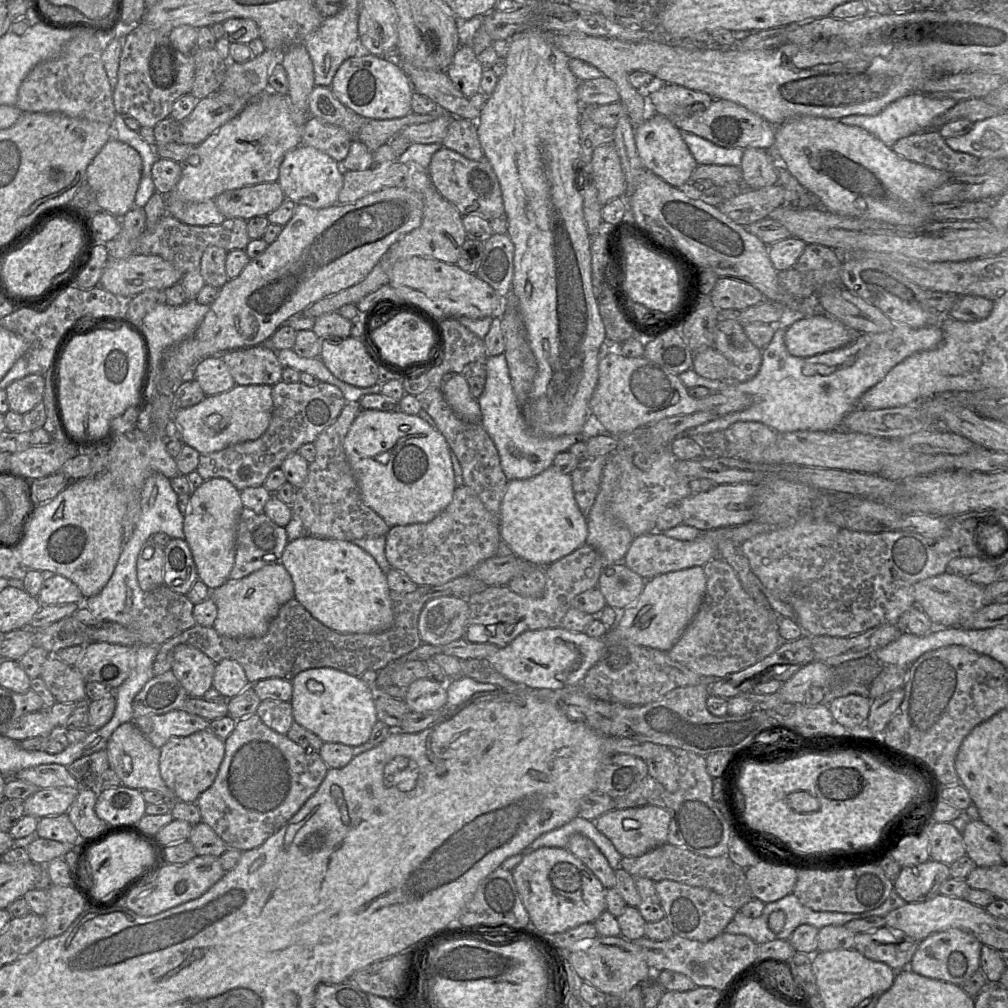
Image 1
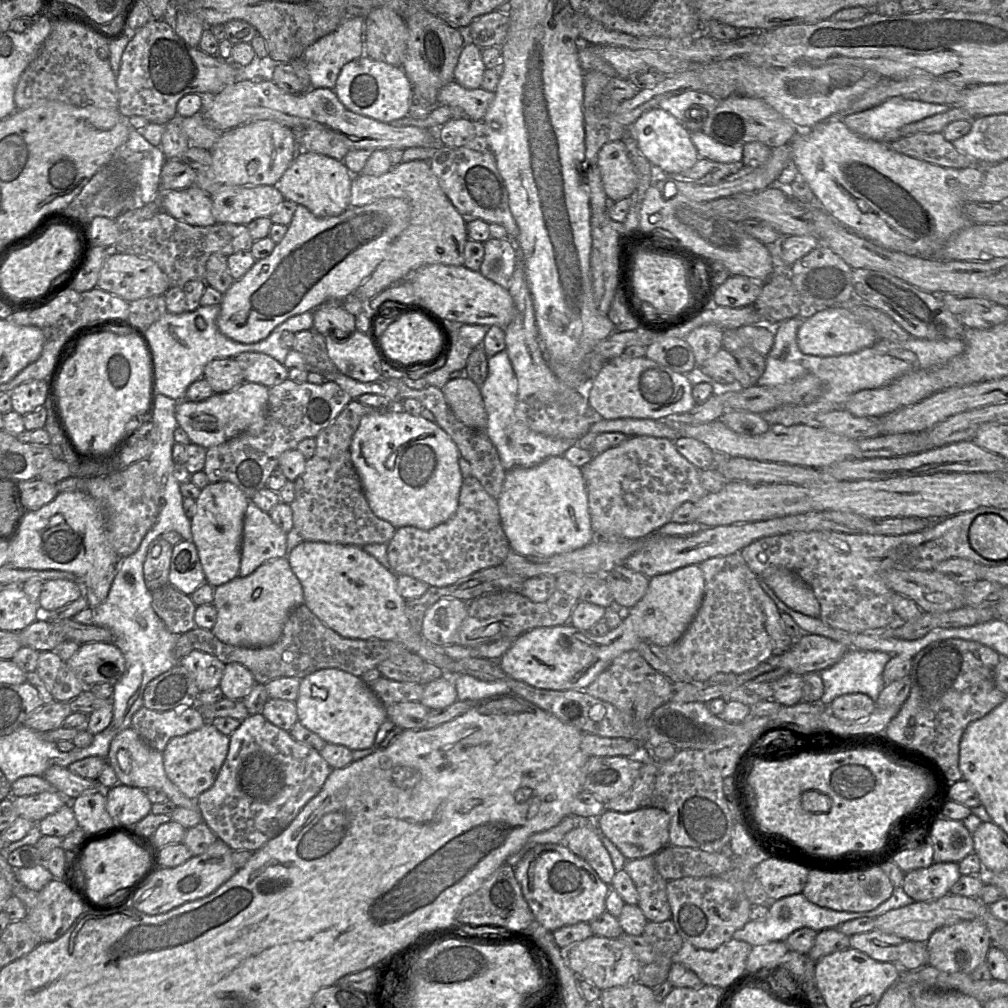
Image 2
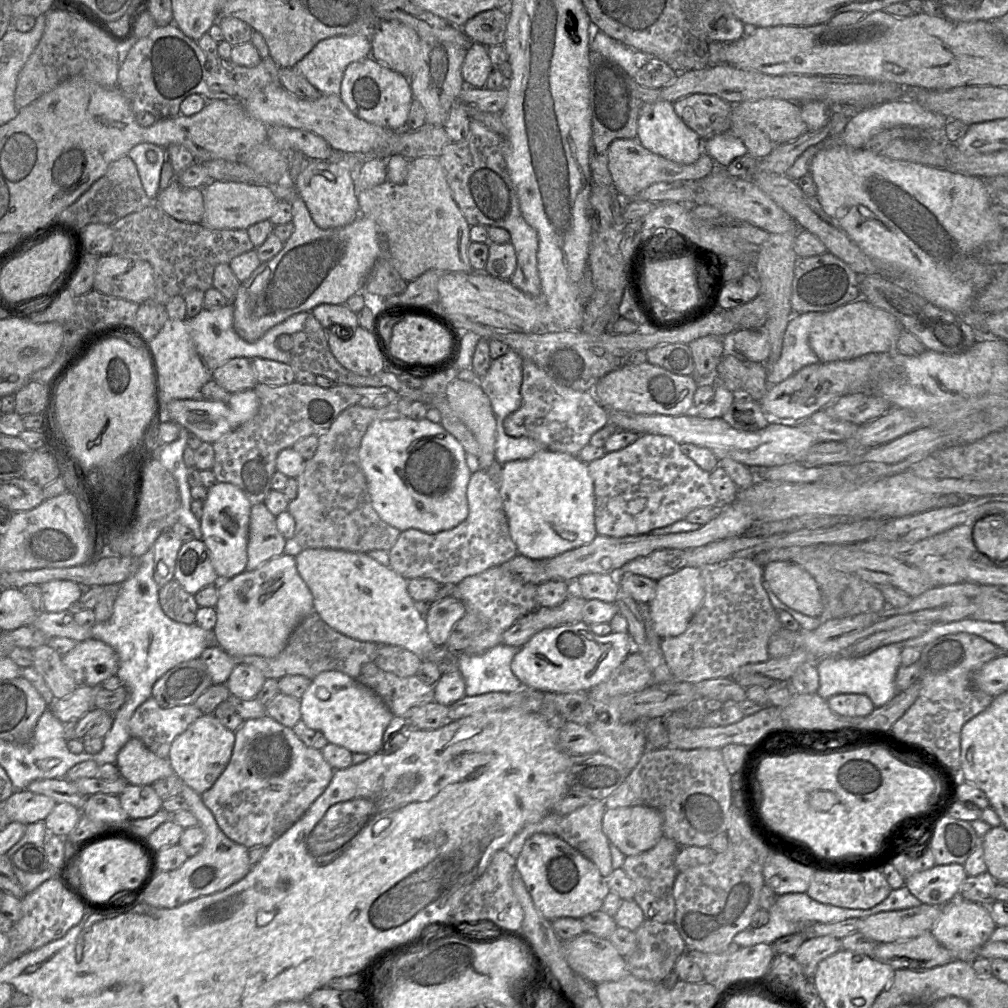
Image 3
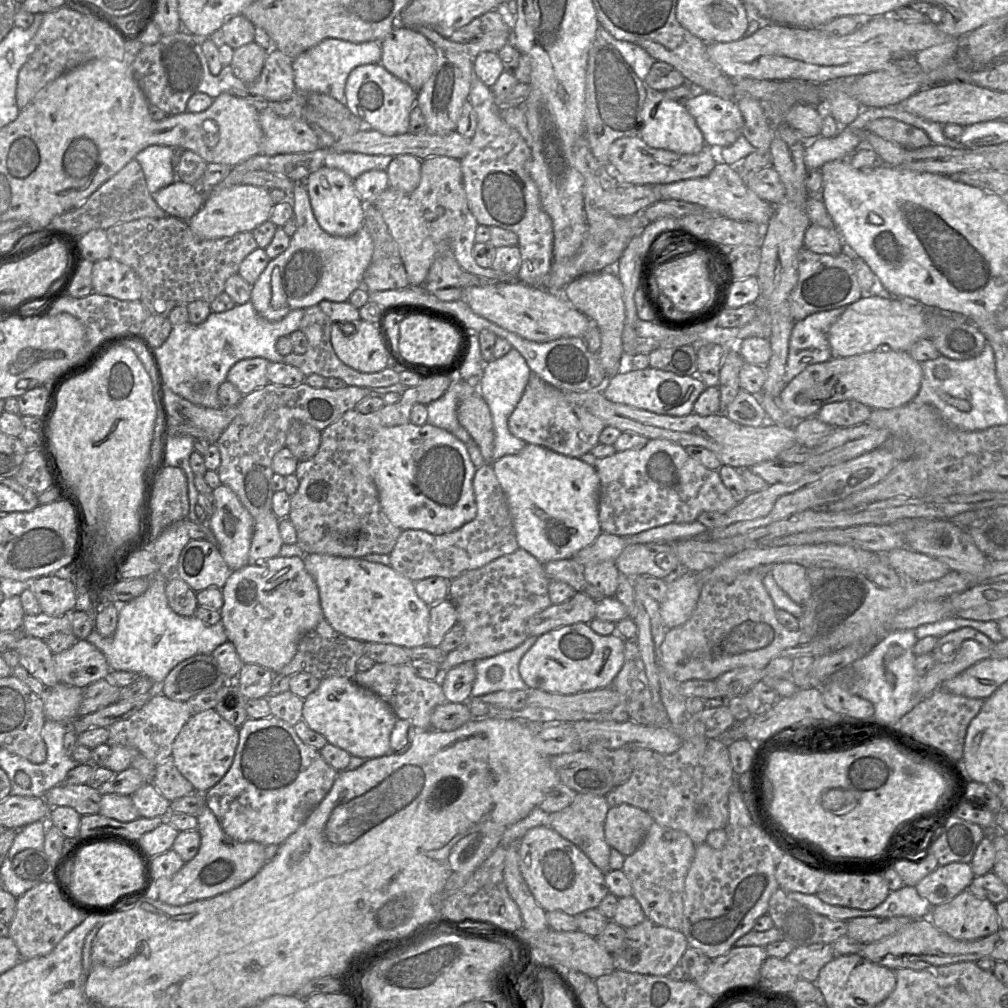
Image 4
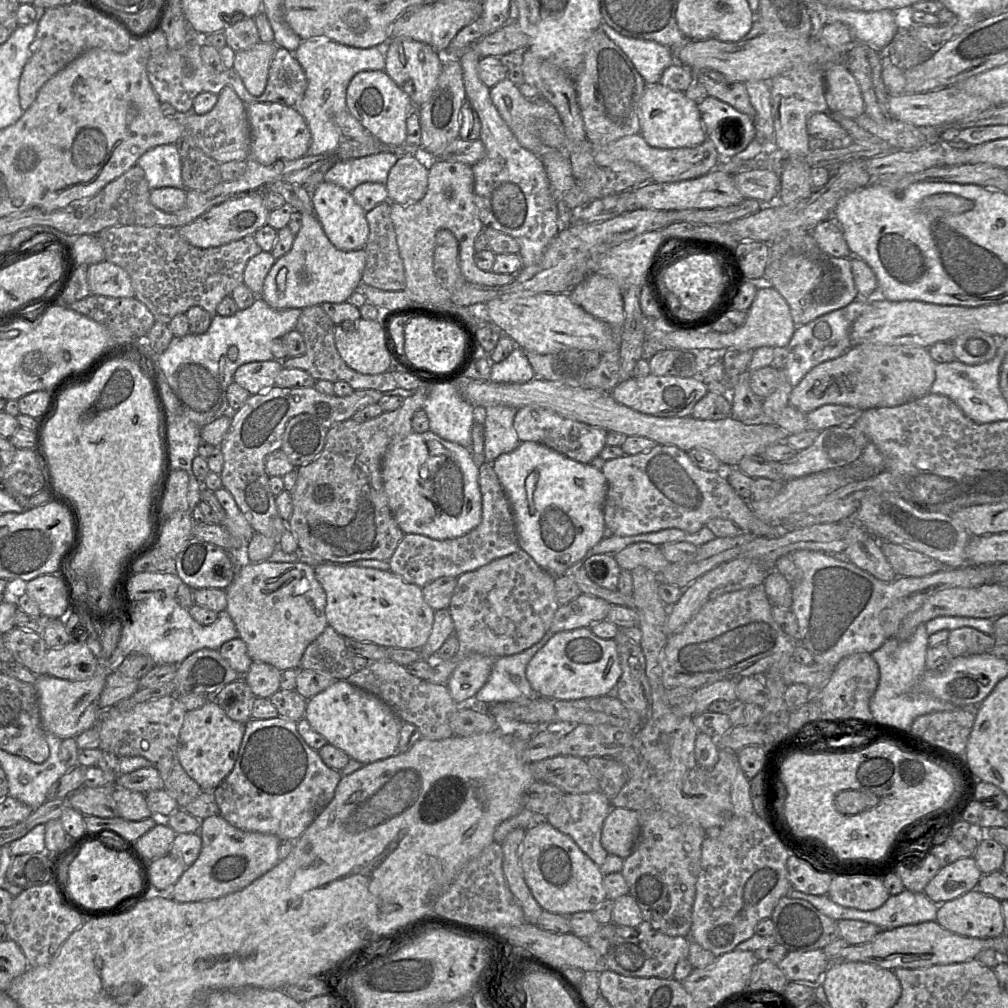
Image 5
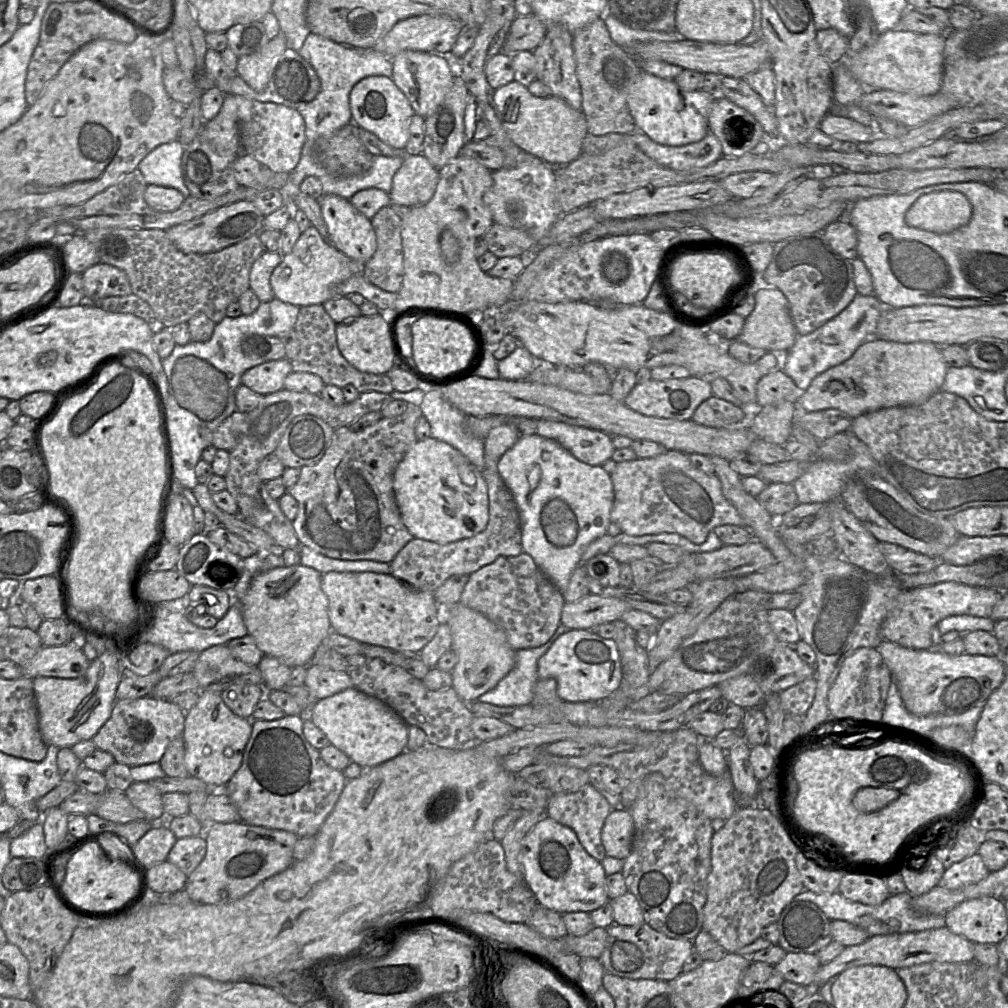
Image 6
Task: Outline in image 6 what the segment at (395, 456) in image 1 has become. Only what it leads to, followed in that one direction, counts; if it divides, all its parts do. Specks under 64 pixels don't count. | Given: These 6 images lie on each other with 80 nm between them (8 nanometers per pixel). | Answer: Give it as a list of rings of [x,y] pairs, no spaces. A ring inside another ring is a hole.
[[[433,437],[417,440],[394,472],[394,493],[403,523],[419,539],[448,544],[482,532],[489,520],[487,483],[458,449]]]

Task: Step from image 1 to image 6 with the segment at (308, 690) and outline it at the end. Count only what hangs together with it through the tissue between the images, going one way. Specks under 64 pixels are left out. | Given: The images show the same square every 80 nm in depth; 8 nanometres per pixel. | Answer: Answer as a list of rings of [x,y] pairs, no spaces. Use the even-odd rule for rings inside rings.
[[[354,687],[319,699],[308,718],[327,736],[330,744],[363,768],[377,766],[406,750],[409,725],[385,703]]]

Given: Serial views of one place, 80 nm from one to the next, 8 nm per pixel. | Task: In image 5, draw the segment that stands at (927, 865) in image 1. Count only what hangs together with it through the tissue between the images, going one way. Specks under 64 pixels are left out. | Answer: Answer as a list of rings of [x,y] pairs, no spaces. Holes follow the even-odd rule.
[[[973,857],[961,858],[942,867],[923,893],[935,904],[941,905],[974,890],[982,876]]]

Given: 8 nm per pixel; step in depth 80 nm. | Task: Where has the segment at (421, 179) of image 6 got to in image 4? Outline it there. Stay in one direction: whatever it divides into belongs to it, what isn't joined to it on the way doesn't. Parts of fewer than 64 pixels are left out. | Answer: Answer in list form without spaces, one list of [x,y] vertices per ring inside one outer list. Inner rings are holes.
[[[412,155],[394,156],[387,173],[389,186],[401,192],[410,193],[419,185],[422,160]]]

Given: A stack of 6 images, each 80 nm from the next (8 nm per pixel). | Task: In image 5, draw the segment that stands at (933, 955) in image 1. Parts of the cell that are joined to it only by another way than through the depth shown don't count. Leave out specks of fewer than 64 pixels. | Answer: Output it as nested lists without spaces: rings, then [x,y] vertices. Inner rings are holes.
[[[978,890],[938,905],[936,922],[950,932],[972,938],[1005,933],[1001,901]]]

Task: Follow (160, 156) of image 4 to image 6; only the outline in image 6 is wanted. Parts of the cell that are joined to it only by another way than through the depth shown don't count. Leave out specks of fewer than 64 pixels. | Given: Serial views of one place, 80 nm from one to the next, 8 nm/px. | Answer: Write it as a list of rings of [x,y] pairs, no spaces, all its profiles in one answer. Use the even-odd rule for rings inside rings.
[[[176,139],[153,149],[138,165],[147,184],[175,188],[185,198],[190,192],[184,183],[181,169],[184,148]]]

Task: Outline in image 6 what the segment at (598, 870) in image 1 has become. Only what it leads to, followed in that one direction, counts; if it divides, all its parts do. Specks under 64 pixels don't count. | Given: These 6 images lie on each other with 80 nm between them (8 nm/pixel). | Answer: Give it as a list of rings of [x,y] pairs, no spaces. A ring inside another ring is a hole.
[[[587,784],[574,793],[552,795],[546,808],[546,816],[574,830],[586,852],[601,862],[606,857],[601,831],[611,811],[612,807],[606,798],[591,784]]]

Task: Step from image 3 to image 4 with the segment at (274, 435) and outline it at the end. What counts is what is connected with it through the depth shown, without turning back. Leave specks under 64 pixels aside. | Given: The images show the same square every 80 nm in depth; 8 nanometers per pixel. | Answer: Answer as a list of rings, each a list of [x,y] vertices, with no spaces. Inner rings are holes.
[[[305,382],[292,387],[268,383],[244,395],[237,405],[236,417],[216,442],[221,454],[217,470],[221,483],[235,492],[254,519],[272,512],[272,460],[279,450],[286,447],[291,424],[299,420],[323,431],[370,395],[370,389],[364,387],[346,386],[331,390],[314,388]]]

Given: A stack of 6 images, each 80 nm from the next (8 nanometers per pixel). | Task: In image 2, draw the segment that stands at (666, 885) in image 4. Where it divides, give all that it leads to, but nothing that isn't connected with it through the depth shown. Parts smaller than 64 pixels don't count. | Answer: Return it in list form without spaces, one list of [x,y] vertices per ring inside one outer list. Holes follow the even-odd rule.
[[[653,856],[628,860],[624,867],[639,894],[638,906],[649,922],[671,919],[671,909],[666,893],[667,881],[658,873]]]

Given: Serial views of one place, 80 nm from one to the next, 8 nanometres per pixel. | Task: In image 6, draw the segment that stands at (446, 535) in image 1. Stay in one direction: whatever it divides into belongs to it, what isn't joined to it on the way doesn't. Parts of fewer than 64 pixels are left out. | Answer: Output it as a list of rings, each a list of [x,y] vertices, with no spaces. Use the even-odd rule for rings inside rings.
[[[485,467],[482,475],[487,483],[489,499],[489,520],[486,528],[472,537],[448,544],[414,537],[389,563],[390,574],[413,589],[433,593],[451,576],[470,575],[498,557],[513,557],[523,552],[521,518],[511,492],[498,472]]]

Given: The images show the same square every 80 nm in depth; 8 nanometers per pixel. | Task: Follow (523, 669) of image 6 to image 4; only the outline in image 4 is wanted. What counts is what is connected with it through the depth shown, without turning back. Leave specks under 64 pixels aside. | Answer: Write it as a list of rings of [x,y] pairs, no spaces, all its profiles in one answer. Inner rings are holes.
[[[528,637],[513,650],[496,656],[474,661],[476,678],[471,696],[478,697],[498,691],[519,691],[528,689],[519,674],[519,663],[538,637]]]

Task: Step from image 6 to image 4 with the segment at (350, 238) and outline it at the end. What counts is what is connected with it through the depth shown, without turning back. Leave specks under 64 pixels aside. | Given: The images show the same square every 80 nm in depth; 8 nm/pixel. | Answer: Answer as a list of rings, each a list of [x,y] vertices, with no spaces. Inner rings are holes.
[[[324,165],[307,177],[305,187],[318,224],[330,235],[350,237],[364,226],[366,204],[357,194],[354,180],[342,170]]]

